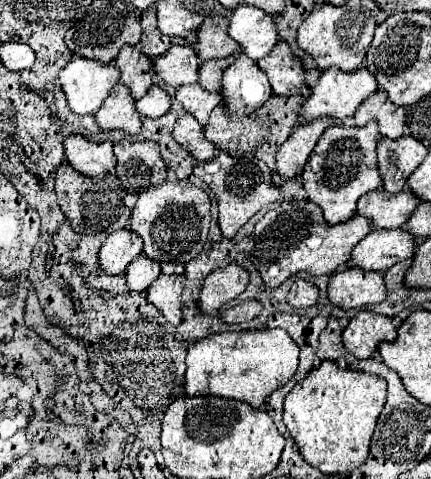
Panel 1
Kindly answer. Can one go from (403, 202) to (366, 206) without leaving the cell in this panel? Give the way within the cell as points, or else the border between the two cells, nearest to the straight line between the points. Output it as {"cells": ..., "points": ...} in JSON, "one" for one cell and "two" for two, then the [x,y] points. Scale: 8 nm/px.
{"cells":"one","points":[[385,204]]}

